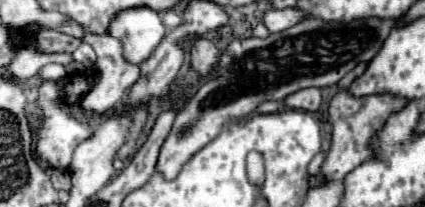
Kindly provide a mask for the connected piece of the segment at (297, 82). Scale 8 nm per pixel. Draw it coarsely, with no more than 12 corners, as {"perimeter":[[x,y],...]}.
{"perimeter":[[309,18],[233,40],[177,114],[167,180],[221,132],[371,62],[397,20]]}

